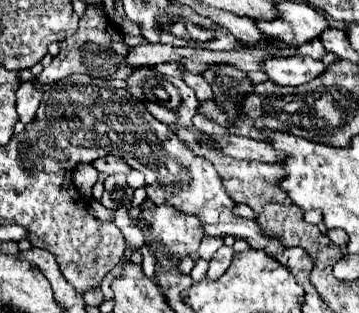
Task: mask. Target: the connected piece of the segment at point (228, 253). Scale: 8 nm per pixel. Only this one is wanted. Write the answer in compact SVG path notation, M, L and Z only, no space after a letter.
M224 247L222 251L216 251L214 257L210 259L206 279L218 279L228 269L228 265L232 263L232 255L234 255L234 251L230 247Z

